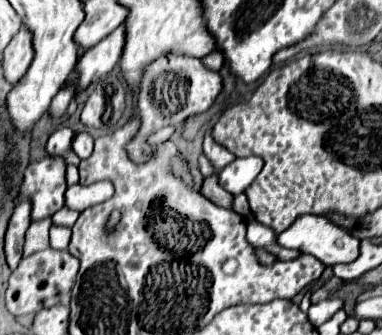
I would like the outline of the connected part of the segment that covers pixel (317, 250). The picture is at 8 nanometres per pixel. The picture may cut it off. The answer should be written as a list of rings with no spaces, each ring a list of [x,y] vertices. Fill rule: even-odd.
[[[304,216],[304,218],[296,218],[296,222],[284,230],[277,237],[277,242],[284,248],[292,248],[292,250],[300,250],[306,254],[316,256],[324,266],[334,266],[334,264],[350,264],[354,262],[359,255],[360,241],[354,236],[350,236],[348,232],[344,232],[342,228],[334,226],[332,222],[328,222],[322,216]]]

